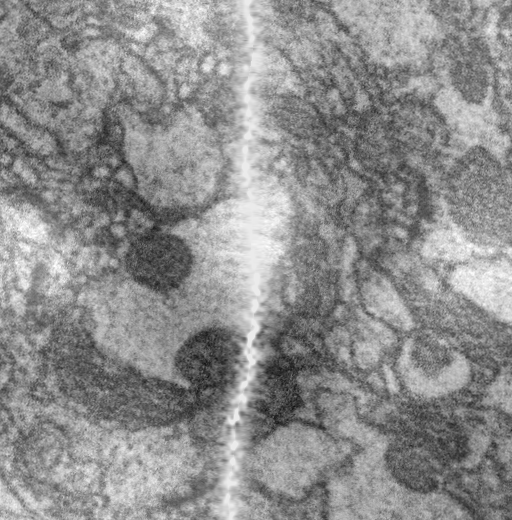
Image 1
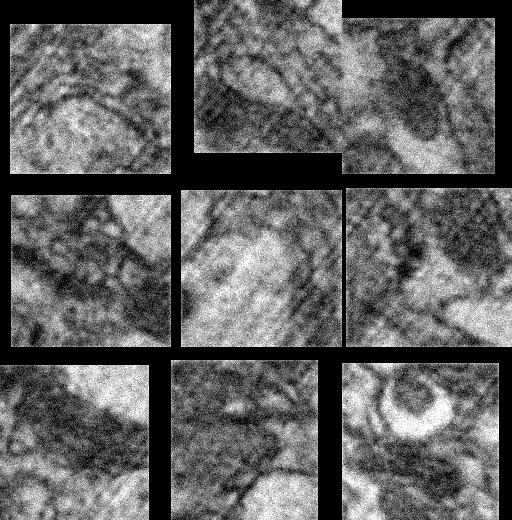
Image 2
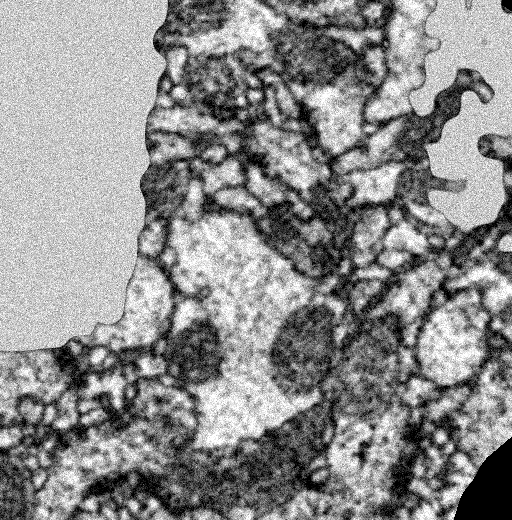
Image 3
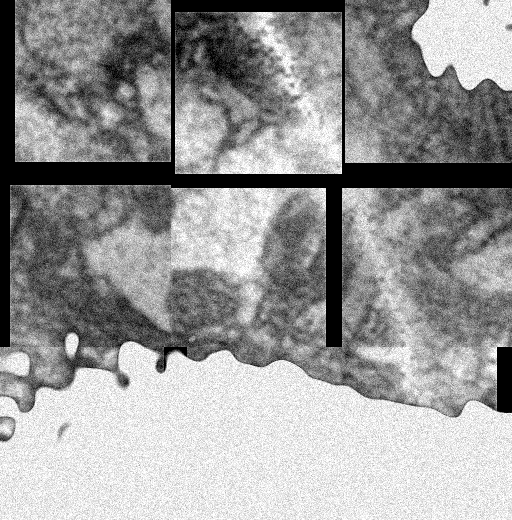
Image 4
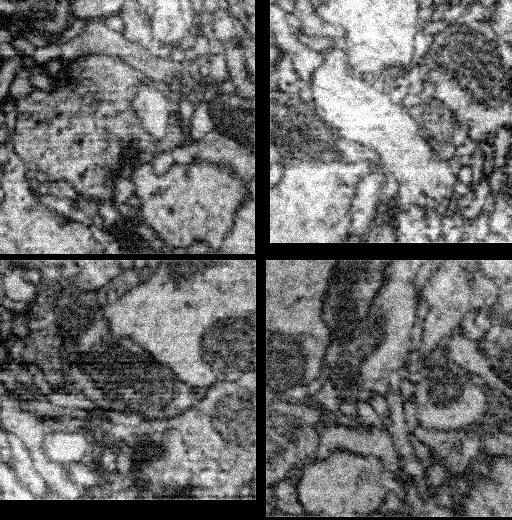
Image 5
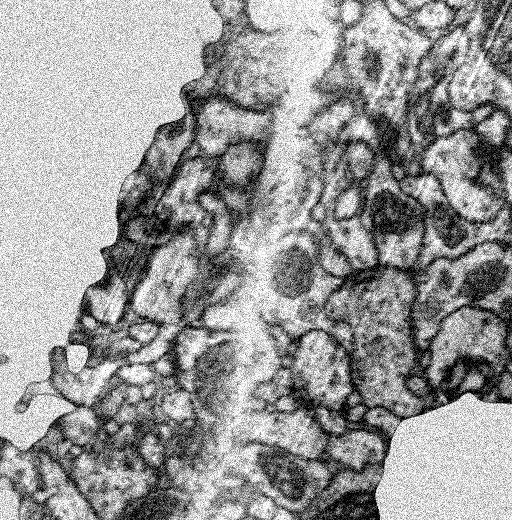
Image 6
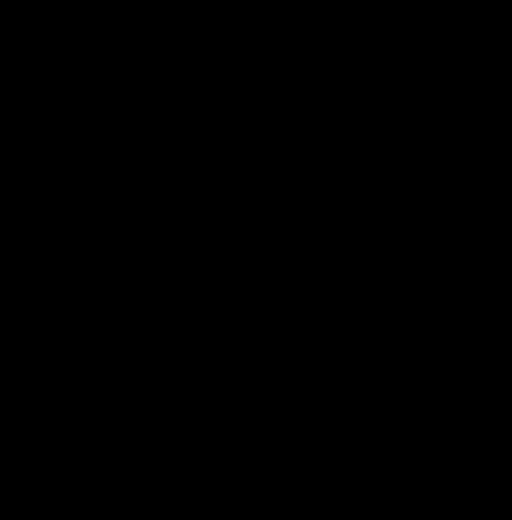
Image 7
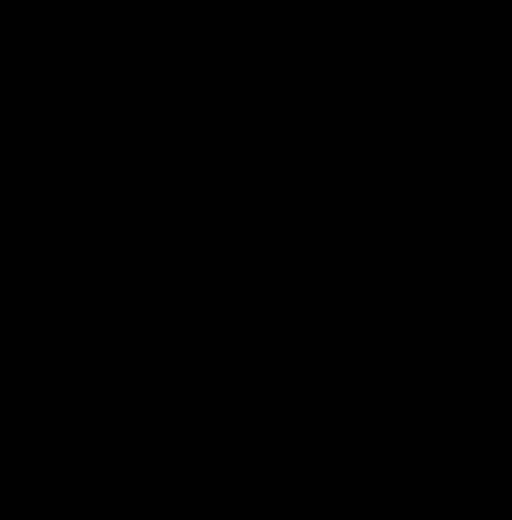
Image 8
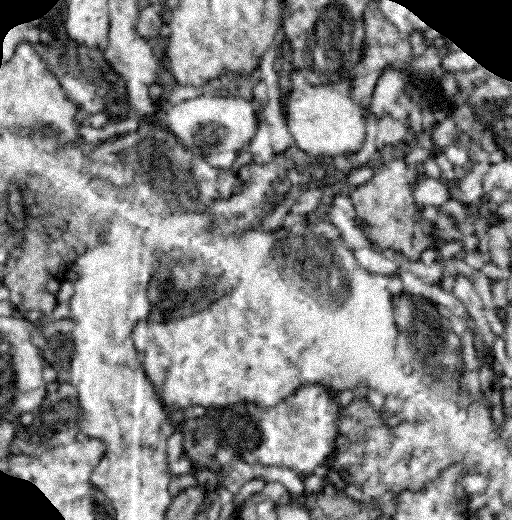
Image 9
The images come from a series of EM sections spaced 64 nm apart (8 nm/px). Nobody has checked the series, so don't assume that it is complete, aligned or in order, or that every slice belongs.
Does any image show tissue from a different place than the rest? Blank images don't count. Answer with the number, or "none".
6

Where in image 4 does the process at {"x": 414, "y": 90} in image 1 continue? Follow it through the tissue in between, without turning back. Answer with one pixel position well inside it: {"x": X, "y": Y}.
{"x": 406, "y": 19}

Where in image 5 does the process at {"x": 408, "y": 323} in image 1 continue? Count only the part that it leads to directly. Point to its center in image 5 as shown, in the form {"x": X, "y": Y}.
{"x": 461, "y": 350}

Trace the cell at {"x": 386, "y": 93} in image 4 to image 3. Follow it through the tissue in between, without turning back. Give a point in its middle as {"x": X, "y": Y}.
{"x": 201, "y": 118}

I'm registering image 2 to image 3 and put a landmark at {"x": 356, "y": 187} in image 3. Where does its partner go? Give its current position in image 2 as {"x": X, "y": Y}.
{"x": 387, "y": 338}

